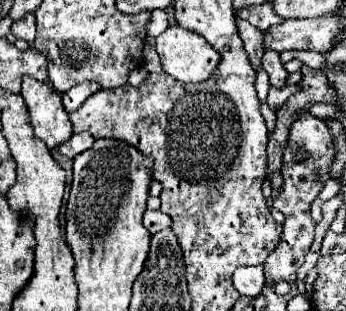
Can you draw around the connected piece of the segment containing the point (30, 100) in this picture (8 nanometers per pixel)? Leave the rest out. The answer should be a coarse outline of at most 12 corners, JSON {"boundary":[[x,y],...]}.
{"boundary":[[23,76],[21,96],[35,134],[49,148],[71,136],[61,94]]}

